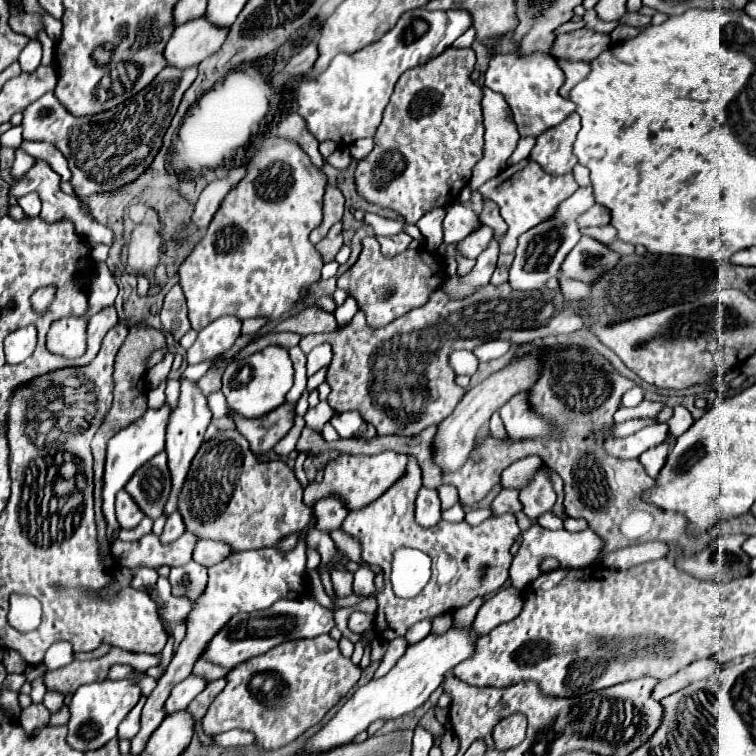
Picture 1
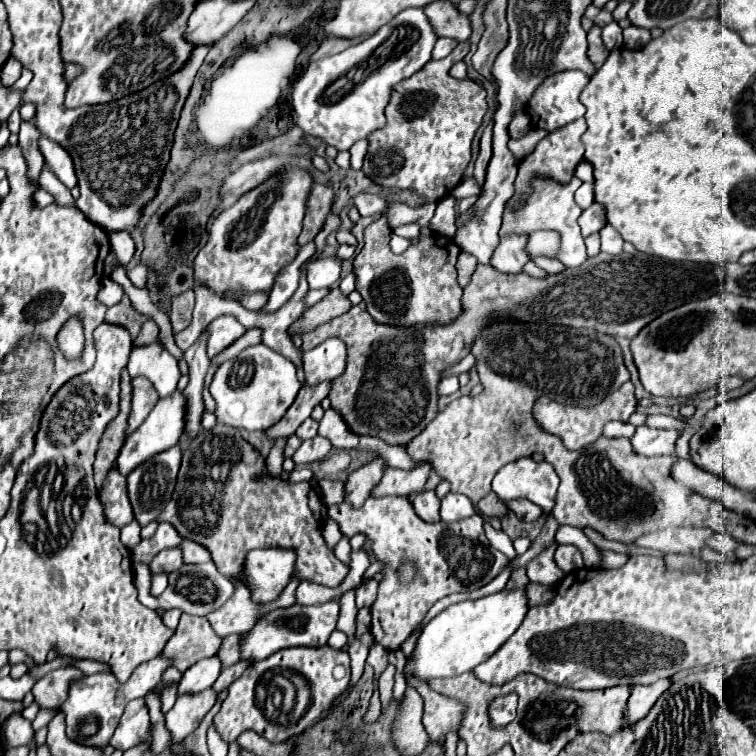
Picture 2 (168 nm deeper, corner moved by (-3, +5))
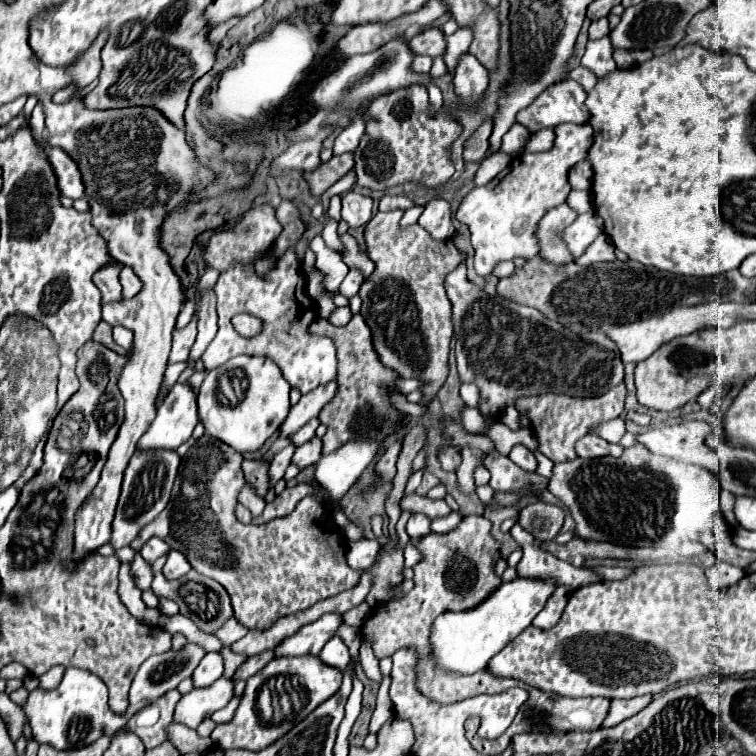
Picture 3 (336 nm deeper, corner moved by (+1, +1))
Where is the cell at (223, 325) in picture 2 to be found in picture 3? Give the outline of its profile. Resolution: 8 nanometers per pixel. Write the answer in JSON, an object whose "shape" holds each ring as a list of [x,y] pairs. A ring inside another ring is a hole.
{"shape":[[[286,251],[266,277],[258,277],[250,267],[232,265],[232,269],[220,273],[214,291],[218,299],[218,333],[202,355],[206,371],[224,365],[236,355],[262,355],[276,361],[278,367],[282,367],[286,381],[290,381],[292,387],[298,387],[302,395],[336,379],[338,357],[332,339],[308,335],[308,325],[318,315],[318,303],[306,295],[304,271],[294,251]],[[236,313],[260,317],[264,321],[262,333],[252,339],[238,335],[230,321]]]}

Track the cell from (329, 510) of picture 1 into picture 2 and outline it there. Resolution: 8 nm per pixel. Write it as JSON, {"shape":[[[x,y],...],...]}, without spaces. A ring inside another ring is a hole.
{"shape":[[[376,457],[368,465],[350,473],[346,481],[346,501],[354,507],[360,507],[372,495],[372,487],[376,487],[376,483],[380,483],[380,479],[384,477],[386,465],[386,459]]]}

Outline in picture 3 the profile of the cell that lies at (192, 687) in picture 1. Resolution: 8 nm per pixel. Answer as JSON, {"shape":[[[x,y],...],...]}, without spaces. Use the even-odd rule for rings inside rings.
{"shape":[[[206,653],[200,661],[200,665],[194,669],[192,683],[194,687],[210,687],[216,679],[222,677],[224,665],[220,653]]]}

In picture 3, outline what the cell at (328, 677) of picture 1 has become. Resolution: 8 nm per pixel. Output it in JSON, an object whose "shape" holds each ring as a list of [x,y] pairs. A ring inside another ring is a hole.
{"shape":[[[314,655],[272,659],[262,671],[246,681],[244,695],[234,717],[228,723],[216,725],[212,731],[212,743],[218,749],[252,749],[260,751],[270,747],[294,725],[306,719],[318,705],[330,699],[342,685],[342,671],[328,667]],[[276,709],[288,709],[288,715],[280,715]]]}

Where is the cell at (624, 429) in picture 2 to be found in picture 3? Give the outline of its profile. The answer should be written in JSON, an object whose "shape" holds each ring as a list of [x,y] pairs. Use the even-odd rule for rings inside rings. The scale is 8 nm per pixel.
{"shape":[[[594,433],[584,435],[584,439],[580,439],[580,443],[576,443],[576,453],[578,453],[578,457],[582,457],[582,459],[606,457],[606,455],[620,457],[622,451],[624,451],[622,445],[618,445],[618,443],[608,443],[608,441],[604,441],[602,437],[598,437],[598,435],[594,435]]]}

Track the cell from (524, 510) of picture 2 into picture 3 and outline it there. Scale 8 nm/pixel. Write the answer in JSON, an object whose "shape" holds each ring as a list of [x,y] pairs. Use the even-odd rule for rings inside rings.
{"shape":[[[544,501],[530,503],[518,513],[518,523],[540,541],[552,541],[558,535],[562,521],[564,511],[556,505],[546,505]]]}

